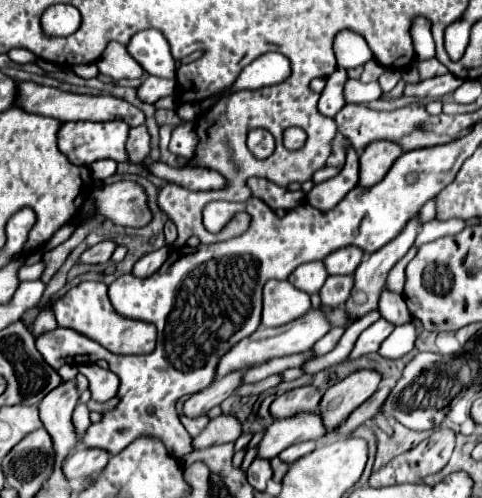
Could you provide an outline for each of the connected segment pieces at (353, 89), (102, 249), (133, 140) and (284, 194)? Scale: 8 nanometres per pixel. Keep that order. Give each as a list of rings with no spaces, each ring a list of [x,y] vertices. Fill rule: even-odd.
[[[349,79],[345,83],[345,99],[349,103],[369,103],[383,95],[379,83],[361,83],[357,79]]]
[[[101,241],[101,243],[97,243],[97,245],[93,245],[93,247],[89,247],[87,251],[83,251],[81,253],[81,257],[79,257],[79,261],[81,263],[85,263],[85,265],[97,265],[97,263],[107,263],[109,261],[109,257],[111,257],[111,253],[115,251],[115,243],[113,241]]]
[[[145,125],[133,127],[129,131],[129,139],[127,139],[127,153],[131,163],[143,163],[143,159],[149,153],[149,133],[145,129]]]
[[[251,177],[247,183],[249,183],[251,191],[253,191],[253,197],[265,201],[271,209],[287,209],[289,211],[289,209],[297,207],[305,199],[303,191],[289,191],[285,187],[279,187],[277,183],[273,183],[269,179]]]

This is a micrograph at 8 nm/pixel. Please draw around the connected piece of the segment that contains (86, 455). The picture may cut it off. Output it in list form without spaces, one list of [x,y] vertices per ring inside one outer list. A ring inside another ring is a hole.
[[[79,449],[75,455],[71,455],[65,465],[63,465],[63,473],[65,477],[77,479],[77,477],[91,477],[99,471],[105,469],[107,461],[109,461],[109,453],[103,449]],[[81,451],[81,453],[79,453]]]

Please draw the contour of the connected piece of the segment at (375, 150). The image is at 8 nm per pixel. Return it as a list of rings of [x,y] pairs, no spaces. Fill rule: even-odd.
[[[375,141],[361,153],[361,171],[359,185],[371,187],[379,183],[385,173],[391,169],[395,159],[403,153],[403,149],[391,141]]]

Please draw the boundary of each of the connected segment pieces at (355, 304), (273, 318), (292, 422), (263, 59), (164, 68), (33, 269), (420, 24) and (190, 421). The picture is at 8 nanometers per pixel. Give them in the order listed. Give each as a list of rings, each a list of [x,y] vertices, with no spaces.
[[[413,217],[407,223],[407,229],[403,229],[403,233],[399,233],[399,237],[395,237],[395,241],[391,241],[391,245],[385,245],[375,255],[367,255],[361,261],[361,265],[353,273],[355,287],[353,287],[351,297],[347,299],[347,305],[345,305],[353,321],[365,313],[377,309],[379,293],[385,287],[387,273],[411,249],[419,229],[421,229],[419,217]]]
[[[271,279],[265,283],[261,325],[279,327],[299,319],[309,309],[311,309],[309,295],[301,293],[301,289],[295,289],[289,281]]]
[[[319,407],[313,411],[307,411],[307,413],[297,413],[295,417],[277,419],[277,421],[273,421],[271,427],[267,427],[265,437],[259,443],[259,457],[273,459],[283,449],[287,449],[295,443],[301,443],[301,441],[309,441],[309,439],[315,441],[325,433],[327,433],[327,429],[323,425]]]
[[[265,53],[249,63],[237,77],[233,91],[241,89],[261,89],[267,85],[277,85],[289,77],[289,61],[281,53]]]
[[[145,29],[135,33],[127,43],[127,53],[149,73],[163,79],[175,79],[175,59],[167,47],[163,33]]]
[[[39,261],[39,263],[35,263],[35,265],[23,265],[23,267],[19,269],[19,281],[39,279],[41,273],[43,273],[43,269],[45,269],[45,263],[43,263],[43,261]]]
[[[423,17],[415,19],[413,27],[411,27],[411,35],[413,35],[417,59],[431,59],[431,57],[435,57],[435,43],[433,43],[431,25],[429,25],[427,19],[423,19]]]
[[[181,413],[179,417],[181,417],[181,423],[185,425],[185,429],[191,433],[191,437],[197,437],[205,429],[205,425],[209,423],[209,417],[207,415],[203,415],[203,417],[185,417]]]

